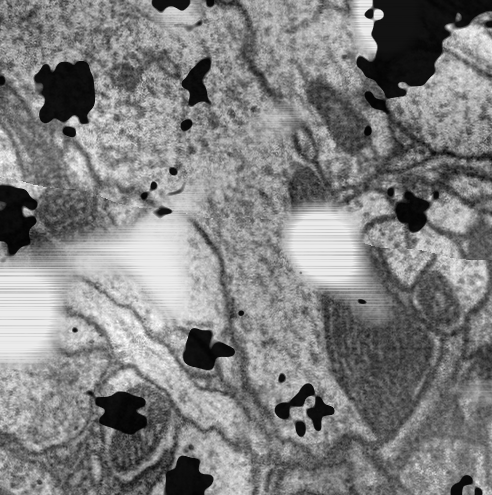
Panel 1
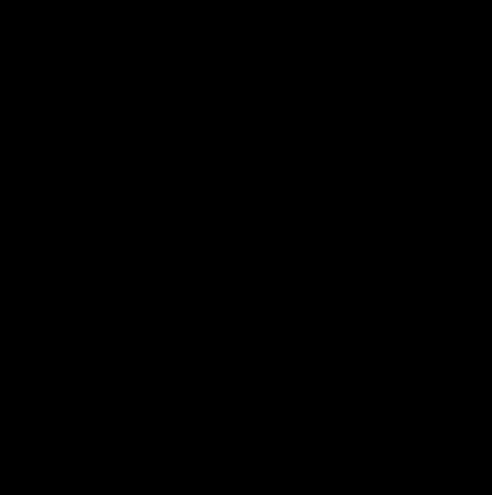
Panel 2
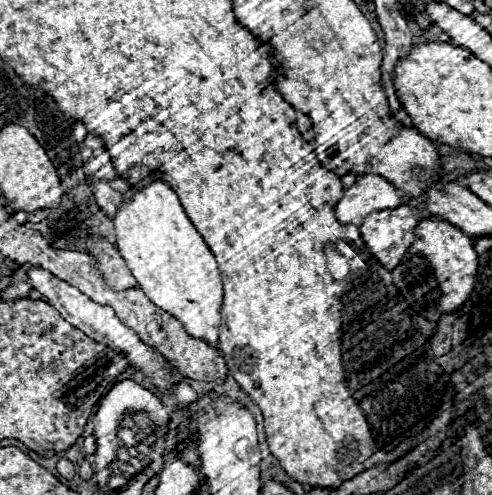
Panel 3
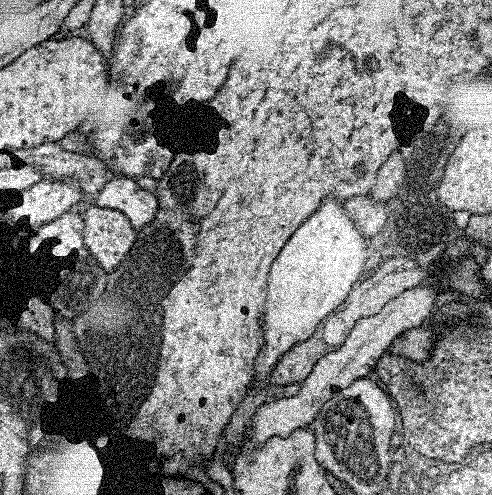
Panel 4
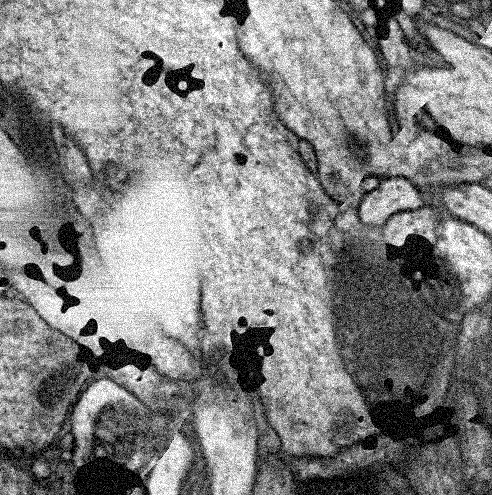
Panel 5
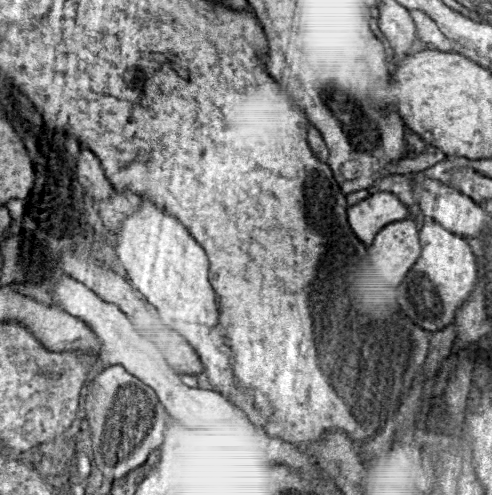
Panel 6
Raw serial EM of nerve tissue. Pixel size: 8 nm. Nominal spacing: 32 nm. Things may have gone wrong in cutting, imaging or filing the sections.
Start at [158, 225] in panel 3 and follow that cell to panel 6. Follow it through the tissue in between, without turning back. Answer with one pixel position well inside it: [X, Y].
[168, 267]

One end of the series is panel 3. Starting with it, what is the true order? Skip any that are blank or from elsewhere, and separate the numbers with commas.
3, 5, 4, 1, 6

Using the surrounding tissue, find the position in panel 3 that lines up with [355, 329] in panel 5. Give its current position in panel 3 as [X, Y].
[358, 357]

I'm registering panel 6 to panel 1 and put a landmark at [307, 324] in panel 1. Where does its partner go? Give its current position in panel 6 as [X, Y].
[294, 321]

